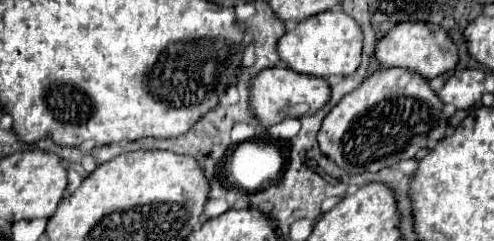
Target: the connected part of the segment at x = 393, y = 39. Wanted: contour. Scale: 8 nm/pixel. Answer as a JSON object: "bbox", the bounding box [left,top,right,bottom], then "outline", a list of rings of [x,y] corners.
{"bbox":[377,23,459,79],"outline":[[[399,23],[377,43],[377,59],[383,67],[413,69],[419,75],[433,79],[457,67],[459,51],[449,33],[433,23]]]}

